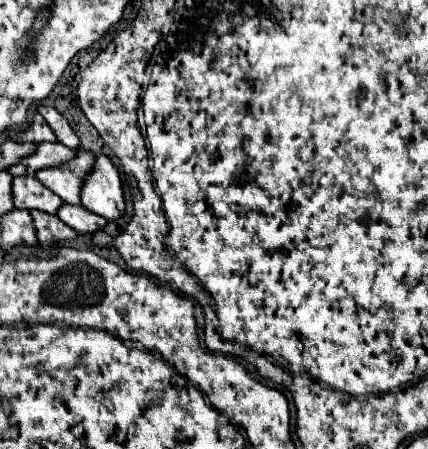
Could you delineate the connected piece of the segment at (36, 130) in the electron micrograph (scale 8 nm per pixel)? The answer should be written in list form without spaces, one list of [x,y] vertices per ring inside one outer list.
[[[34,115],[34,121],[30,125],[30,129],[22,131],[22,133],[16,133],[16,137],[20,141],[32,141],[32,143],[42,143],[42,141],[56,141],[52,129],[48,127],[48,123],[44,121],[42,115]]]

